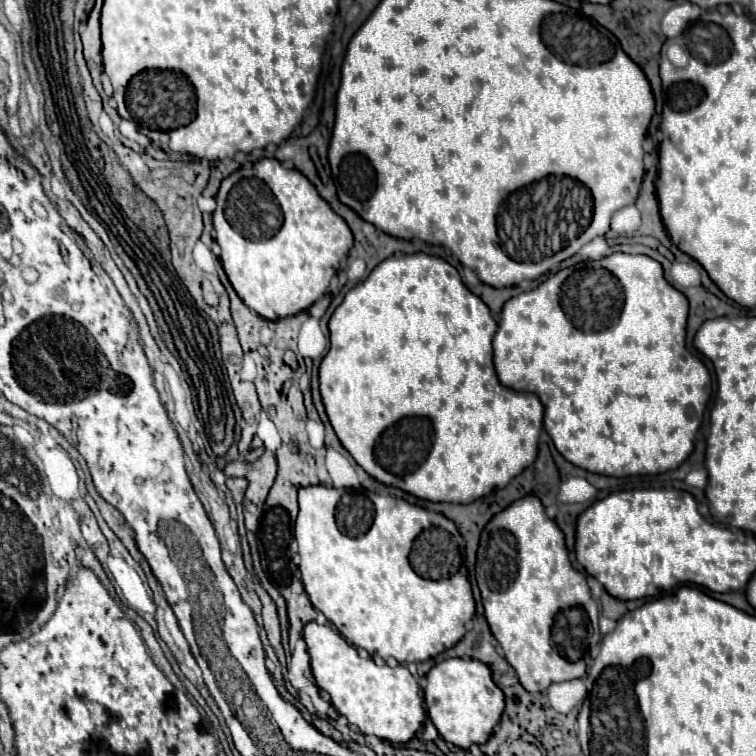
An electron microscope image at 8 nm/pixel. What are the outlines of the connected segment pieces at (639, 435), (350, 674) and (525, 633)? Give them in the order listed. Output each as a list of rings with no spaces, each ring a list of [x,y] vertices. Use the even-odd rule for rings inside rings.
[[[622,252],[610,254],[610,256],[606,256],[606,258],[598,260],[598,262],[592,262],[590,266],[564,268],[564,270],[560,270],[558,274],[550,276],[546,282],[542,282],[538,288],[528,290],[528,292],[522,292],[522,294],[518,294],[518,296],[510,298],[510,300],[504,304],[504,308],[502,308],[500,322],[498,322],[498,332],[496,332],[494,340],[492,340],[492,346],[494,346],[494,368],[496,368],[496,374],[498,374],[498,380],[500,380],[502,386],[512,388],[512,390],[516,390],[516,392],[534,392],[534,394],[540,398],[540,402],[542,402],[542,406],[544,406],[544,430],[546,430],[548,436],[552,438],[556,450],[558,450],[568,462],[572,462],[574,466],[580,466],[580,468],[584,468],[584,470],[588,470],[588,472],[594,472],[594,474],[614,476],[614,478],[624,478],[624,476],[646,476],[646,474],[668,472],[668,470],[678,468],[678,466],[688,458],[688,454],[692,452],[692,448],[694,448],[694,434],[696,434],[696,430],[698,430],[698,426],[700,426],[700,420],[702,420],[706,402],[708,402],[708,398],[710,398],[710,392],[706,390],[706,386],[710,386],[710,374],[708,374],[706,366],[704,366],[696,356],[692,356],[692,354],[686,352],[686,318],[688,318],[688,300],[686,300],[686,296],[684,296],[682,292],[678,292],[676,288],[672,288],[672,286],[664,280],[662,266],[660,266],[656,260],[652,260],[652,258],[648,258],[648,256],[642,256],[642,254],[640,254],[640,256],[622,254]]]
[[[308,622],[304,626],[302,638],[310,654],[310,666],[318,688],[330,694],[332,706],[338,710],[338,714],[346,716],[350,726],[356,726],[362,734],[372,734],[392,744],[406,744],[416,734],[416,730],[422,726],[426,718],[426,710],[422,698],[418,696],[418,684],[412,678],[412,674],[406,670],[406,666],[398,664],[396,668],[390,668],[388,664],[376,664],[372,658],[360,658],[356,648],[350,646],[332,626],[320,626],[316,622]]]
[[[526,496],[504,512],[496,514],[484,528],[478,562],[476,582],[482,590],[482,604],[492,636],[504,650],[504,658],[514,668],[520,684],[528,692],[546,692],[554,682],[582,678],[588,666],[590,642],[598,642],[598,604],[590,598],[586,578],[570,566],[564,546],[564,534],[546,518],[544,506],[536,496]]]

